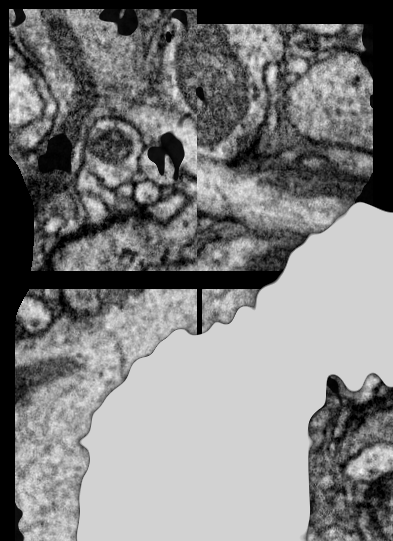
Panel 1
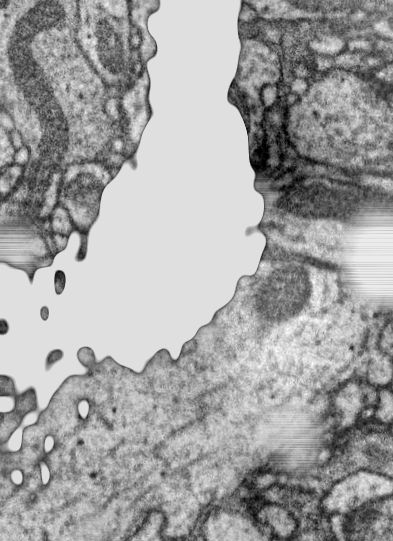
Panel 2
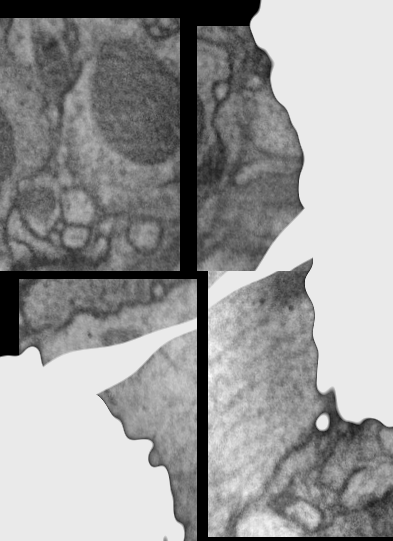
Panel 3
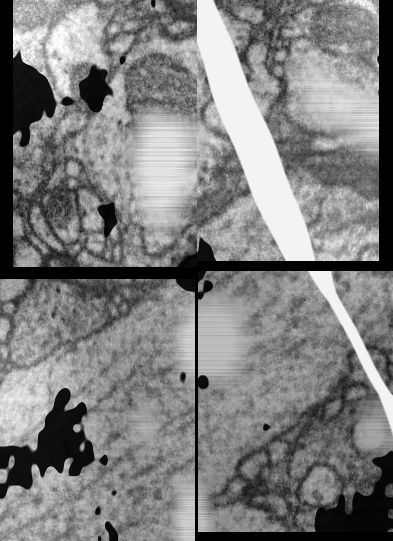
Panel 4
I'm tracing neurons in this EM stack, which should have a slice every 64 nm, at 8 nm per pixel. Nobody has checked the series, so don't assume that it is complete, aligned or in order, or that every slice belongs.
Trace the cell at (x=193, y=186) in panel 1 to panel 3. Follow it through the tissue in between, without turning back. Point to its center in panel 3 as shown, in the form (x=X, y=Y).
(x=108, y=224)

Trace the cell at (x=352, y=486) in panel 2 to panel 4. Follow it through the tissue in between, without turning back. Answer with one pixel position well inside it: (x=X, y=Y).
(x=322, y=486)

